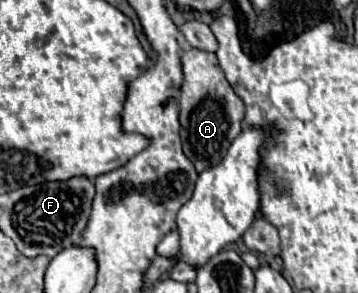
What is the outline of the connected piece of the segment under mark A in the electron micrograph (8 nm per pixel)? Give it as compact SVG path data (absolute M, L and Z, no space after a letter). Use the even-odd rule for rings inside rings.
M189 49L183 53L181 63L183 63L183 79L185 79L185 83L181 85L181 95L179 95L179 121L181 121L183 151L193 161L197 171L205 171L205 169L217 165L225 157L231 141L241 133L241 121L245 117L245 103L233 91L233 87L227 83L225 73L221 71L221 67L217 63L215 53L201 51L201 49Z

